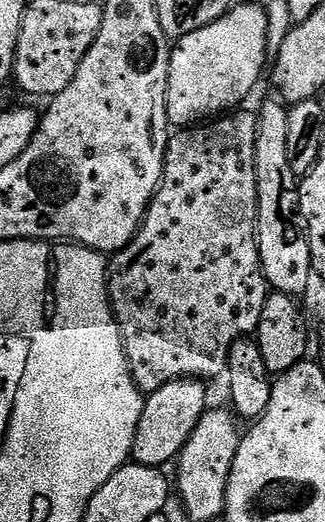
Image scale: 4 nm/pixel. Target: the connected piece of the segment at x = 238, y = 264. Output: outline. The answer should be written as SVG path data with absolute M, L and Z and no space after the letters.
M242 110L170 135L159 191L133 241L110 259L111 310L119 324L131 375L144 395L178 378L208 380L226 375L233 344L258 331L269 293L259 255L255 171L259 119L252 111Z

